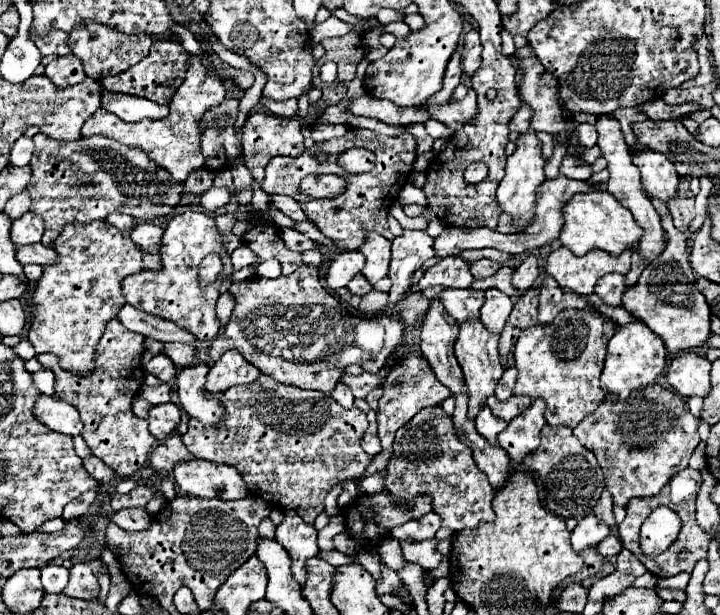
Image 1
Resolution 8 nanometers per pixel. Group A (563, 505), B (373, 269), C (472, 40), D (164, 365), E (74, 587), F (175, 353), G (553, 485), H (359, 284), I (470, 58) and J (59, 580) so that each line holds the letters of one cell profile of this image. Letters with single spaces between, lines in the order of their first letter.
A G
B
C I
D
E
F
H
J

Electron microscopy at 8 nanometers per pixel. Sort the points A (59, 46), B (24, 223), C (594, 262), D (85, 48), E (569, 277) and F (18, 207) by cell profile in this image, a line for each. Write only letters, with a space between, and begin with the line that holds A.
A
B
C E
D
F

